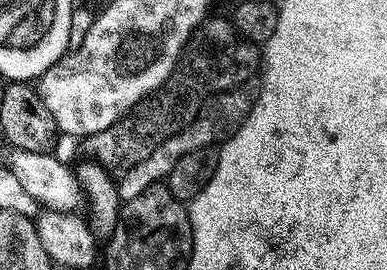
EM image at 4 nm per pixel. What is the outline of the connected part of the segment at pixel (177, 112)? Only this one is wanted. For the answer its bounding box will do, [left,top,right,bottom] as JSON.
[81,16,261,176]

